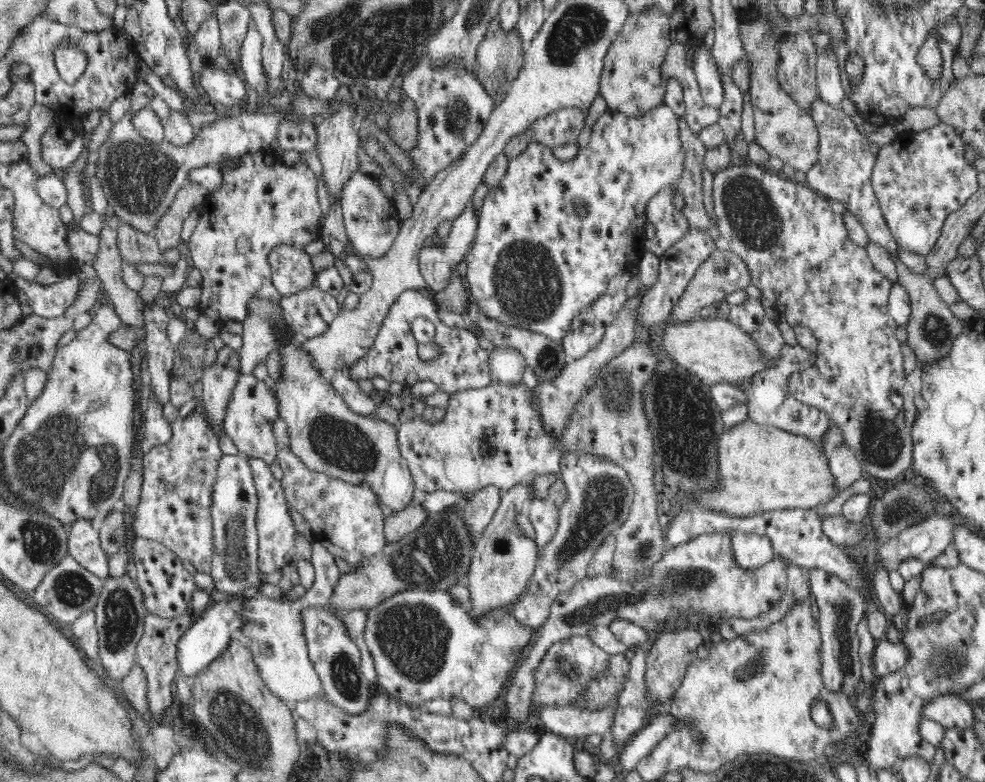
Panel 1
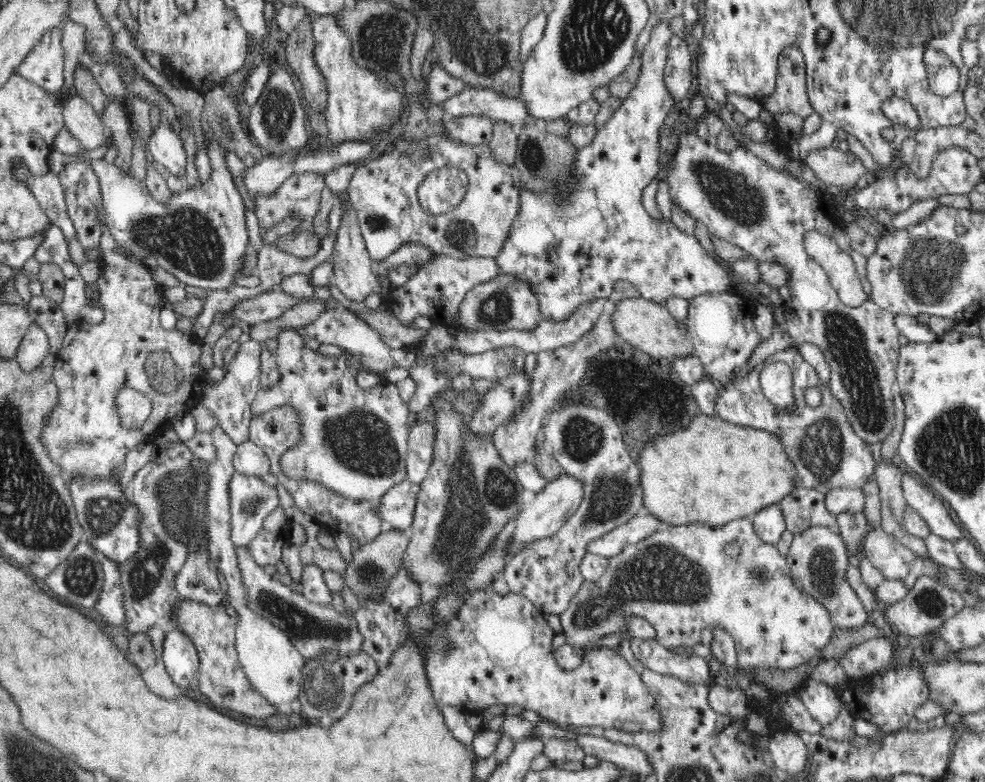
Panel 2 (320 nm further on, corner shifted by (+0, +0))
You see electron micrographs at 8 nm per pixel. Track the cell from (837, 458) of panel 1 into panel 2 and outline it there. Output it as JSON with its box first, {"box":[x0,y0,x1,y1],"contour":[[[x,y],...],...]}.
{"box":[835,512,870,559],"contour":[[[840,512],[835,517],[840,535],[845,543],[847,557],[857,559],[861,555],[862,539],[870,527],[863,512]]]}

